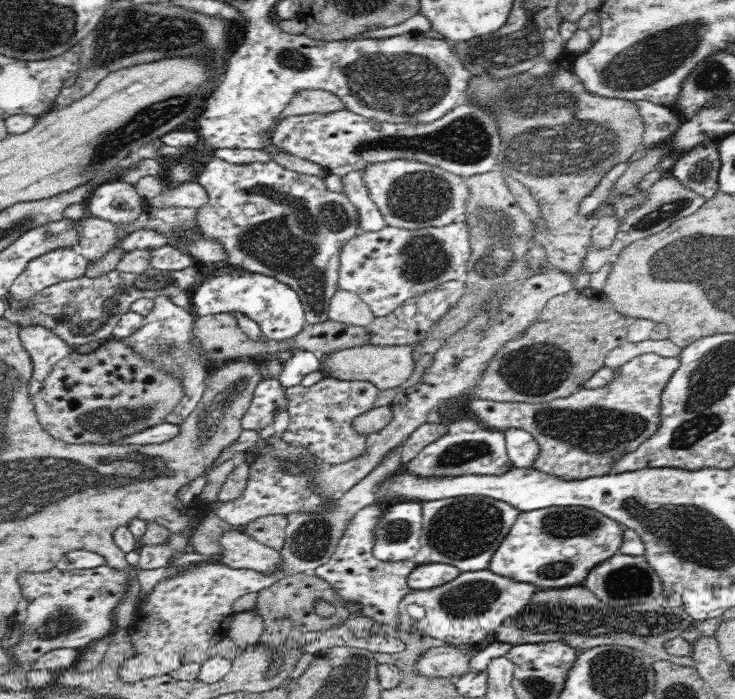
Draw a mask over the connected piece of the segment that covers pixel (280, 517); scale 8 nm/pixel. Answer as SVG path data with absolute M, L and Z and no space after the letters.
M271 514L250 521L244 528L243 534L250 536L259 544L281 550L285 544L286 526L288 519L283 514Z

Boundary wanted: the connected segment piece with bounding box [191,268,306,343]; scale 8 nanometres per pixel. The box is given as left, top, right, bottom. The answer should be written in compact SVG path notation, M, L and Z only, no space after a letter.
M233 268L232 272L226 274L215 272L211 275L191 293L195 316L241 312L260 326L268 340L278 343L294 339L306 326L305 312L299 295L276 278L240 268Z

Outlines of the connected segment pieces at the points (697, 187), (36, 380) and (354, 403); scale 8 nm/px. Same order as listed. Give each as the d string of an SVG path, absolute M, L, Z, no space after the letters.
M719 140L700 143L677 158L670 176L708 200L719 191Z
M42 326L19 327L19 336L24 349L30 353L32 359L33 372L31 378L27 380L28 393L32 398L40 393L44 380L52 372L56 362L66 358L72 348Z
M324 376L310 387L298 384L285 389L290 422L280 435L286 442L308 449L326 466L350 462L366 452L367 436L354 429L352 420L375 408L379 396L375 383Z

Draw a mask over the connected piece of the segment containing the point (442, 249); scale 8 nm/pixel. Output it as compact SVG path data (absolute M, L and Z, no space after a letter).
M465 220L416 230L386 226L382 230L364 231L340 250L337 286L355 293L375 317L383 317L410 298L449 281L464 281L470 255L469 223Z

